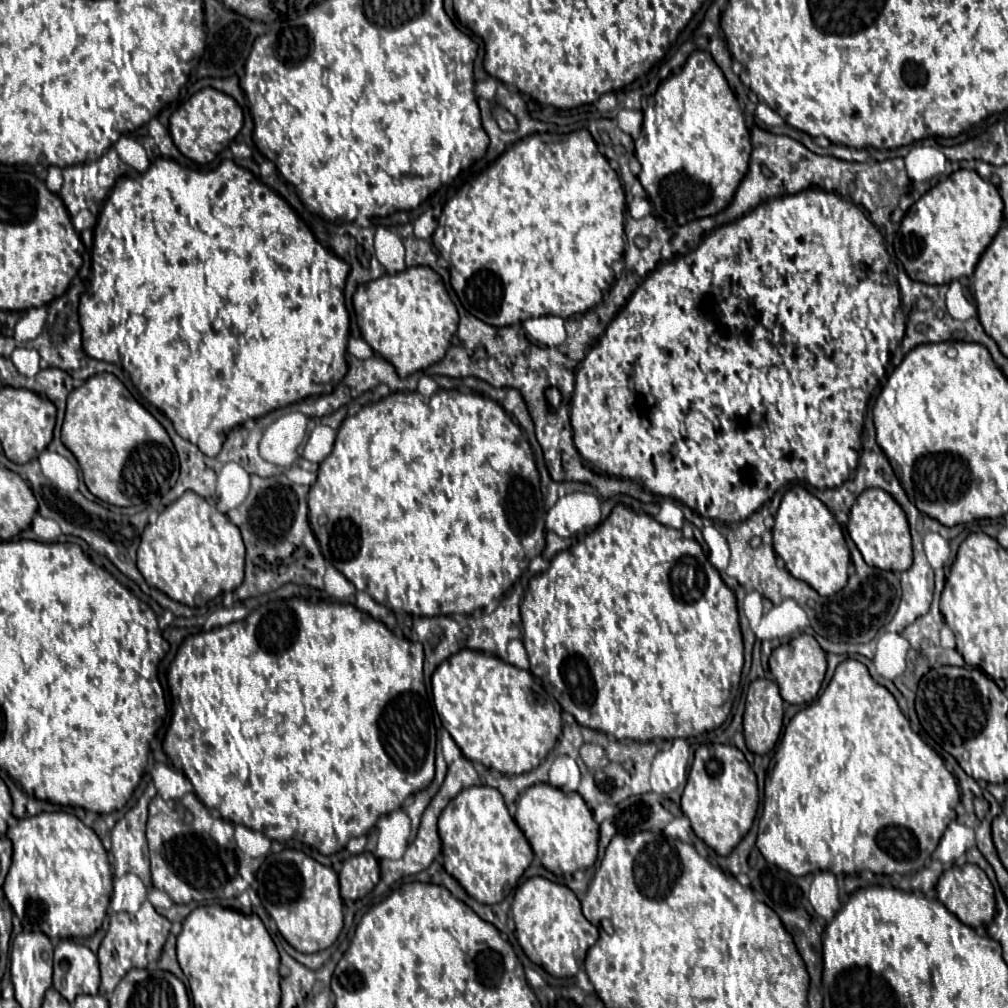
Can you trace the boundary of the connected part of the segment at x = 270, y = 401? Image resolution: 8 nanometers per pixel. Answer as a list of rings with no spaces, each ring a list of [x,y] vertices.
[[[155,159],[151,167],[137,175],[117,181],[109,199],[105,201],[101,215],[93,231],[93,279],[89,289],[81,295],[81,327],[83,343],[89,357],[121,363],[129,373],[133,385],[151,405],[161,409],[175,425],[175,431],[195,443],[205,455],[215,457],[221,451],[229,429],[241,425],[247,419],[263,417],[265,413],[303,401],[313,395],[329,395],[337,389],[347,373],[347,337],[349,337],[349,313],[345,309],[343,287],[349,275],[349,263],[337,259],[325,249],[311,233],[311,229],[299,219],[293,207],[281,199],[263,181],[255,179],[249,169],[223,161],[217,169],[199,173],[181,167],[173,159]]]

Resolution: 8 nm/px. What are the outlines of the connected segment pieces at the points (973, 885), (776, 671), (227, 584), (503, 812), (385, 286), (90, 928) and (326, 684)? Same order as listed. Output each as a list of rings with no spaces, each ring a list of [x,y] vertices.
[[[965,863],[961,867],[953,865],[951,869],[947,869],[937,883],[937,897],[941,903],[945,903],[945,907],[957,915],[965,925],[977,929],[977,927],[985,927],[993,921],[995,917],[995,895],[993,895],[993,885],[989,881],[989,877],[985,875],[985,871],[977,865]]]
[[[799,635],[791,639],[787,645],[781,645],[771,653],[769,669],[781,689],[781,697],[787,703],[809,705],[817,697],[821,683],[825,679],[825,669],[827,669],[825,651],[819,647],[819,643],[811,635]]]
[[[187,491],[181,499],[167,505],[153,525],[147,525],[137,549],[137,567],[151,587],[157,587],[173,601],[187,607],[203,607],[207,601],[215,599],[225,591],[235,591],[243,581],[245,565],[245,545],[241,541],[239,529],[207,499]]]
[[[467,787],[451,799],[439,817],[439,837],[445,871],[457,879],[469,897],[485,905],[503,901],[533,861],[529,841],[517,829],[501,793],[493,787]]]
[[[409,267],[395,275],[385,273],[381,279],[357,287],[353,307],[361,337],[395,367],[401,379],[441,361],[459,321],[441,277],[431,267]]]
[[[57,811],[57,813],[41,813],[35,817],[19,819],[15,827],[9,827],[7,839],[13,843],[13,863],[7,873],[3,891],[15,915],[23,923],[23,929],[41,931],[51,939],[93,935],[101,927],[107,915],[107,907],[113,891],[111,865],[107,859],[107,851],[101,845],[97,833],[91,827],[85,827],[75,815]]]
[[[269,599],[243,621],[235,621],[225,627],[217,627],[193,637],[187,637],[169,671],[169,699],[171,699],[171,723],[163,739],[163,749],[174,767],[193,783],[195,795],[207,809],[217,809],[225,821],[245,825],[253,831],[267,835],[273,841],[297,839],[331,855],[341,851],[351,837],[367,835],[375,823],[397,809],[403,801],[429,787],[435,777],[435,727],[433,707],[423,683],[424,650],[421,643],[397,637],[381,621],[375,621],[369,613],[361,613],[355,605],[332,601],[303,601],[303,599]]]

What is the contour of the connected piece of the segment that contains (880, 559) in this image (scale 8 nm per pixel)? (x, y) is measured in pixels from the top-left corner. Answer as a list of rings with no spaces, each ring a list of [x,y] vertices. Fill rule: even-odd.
[[[881,489],[863,491],[849,511],[847,531],[853,543],[857,545],[857,549],[861,551],[867,565],[885,571],[907,571],[913,565],[909,525],[903,509],[889,493]]]

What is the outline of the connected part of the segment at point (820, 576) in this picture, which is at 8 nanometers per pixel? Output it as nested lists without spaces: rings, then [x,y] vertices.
[[[801,485],[789,489],[781,499],[773,525],[773,549],[795,579],[805,581],[823,597],[831,597],[847,585],[851,555],[841,525],[833,519],[831,511]]]

